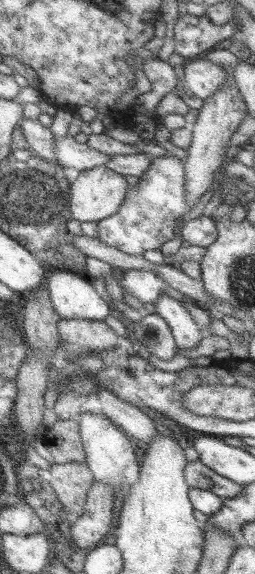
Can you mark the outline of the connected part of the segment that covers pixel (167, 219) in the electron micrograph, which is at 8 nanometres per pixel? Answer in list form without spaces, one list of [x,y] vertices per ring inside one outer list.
[[[167,152],[165,156],[153,157],[149,169],[140,176],[137,184],[129,185],[127,195],[115,214],[97,223],[99,236],[96,239],[125,254],[142,256],[147,250],[160,250],[164,242],[174,238],[178,220],[189,211],[185,199],[184,162]]]

